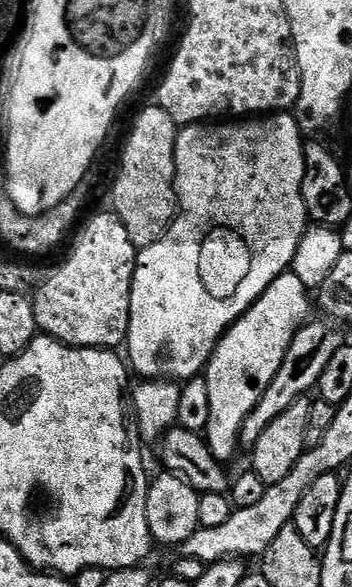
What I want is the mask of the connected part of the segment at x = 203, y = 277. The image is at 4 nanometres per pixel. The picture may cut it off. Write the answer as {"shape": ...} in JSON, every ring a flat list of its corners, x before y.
{"shape":[[278,112,272,118,257,118,252,122,206,122,204,124,187,124,177,134,177,203,179,211,175,221,175,233,151,246,140,249,137,253,137,269,133,275,131,290,131,314,129,315,129,348,128,363,138,377,147,380,171,380,184,382,200,377,213,357,222,334,226,332,246,312,253,303,271,286,275,278,290,271,295,250,307,227,307,217,303,206,301,183,305,165,306,137,297,123,296,115,289,112]]}

